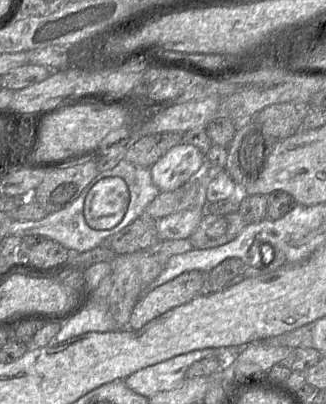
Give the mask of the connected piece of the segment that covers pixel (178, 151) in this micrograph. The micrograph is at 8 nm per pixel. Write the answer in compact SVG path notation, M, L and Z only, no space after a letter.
M179 143L151 166L151 176L160 192L170 192L184 185L205 161L193 145Z

